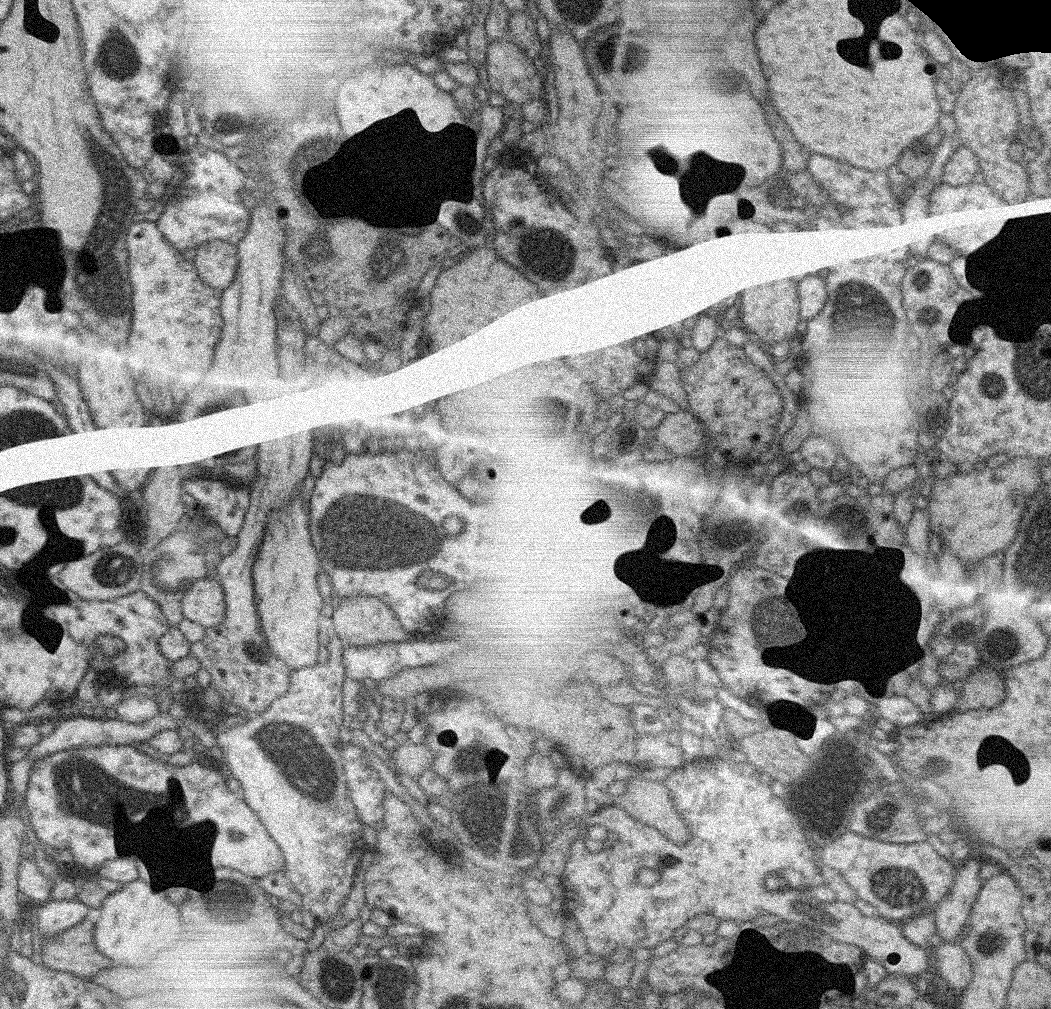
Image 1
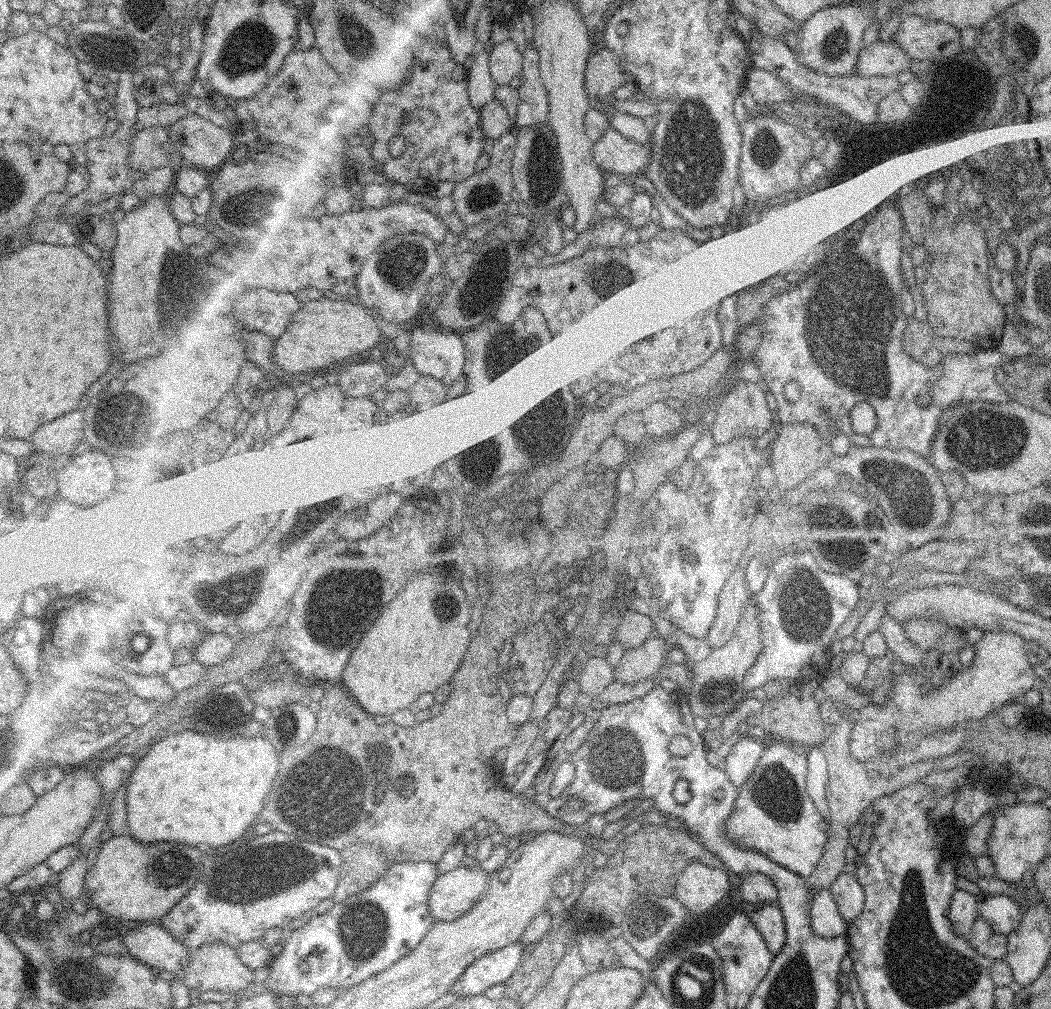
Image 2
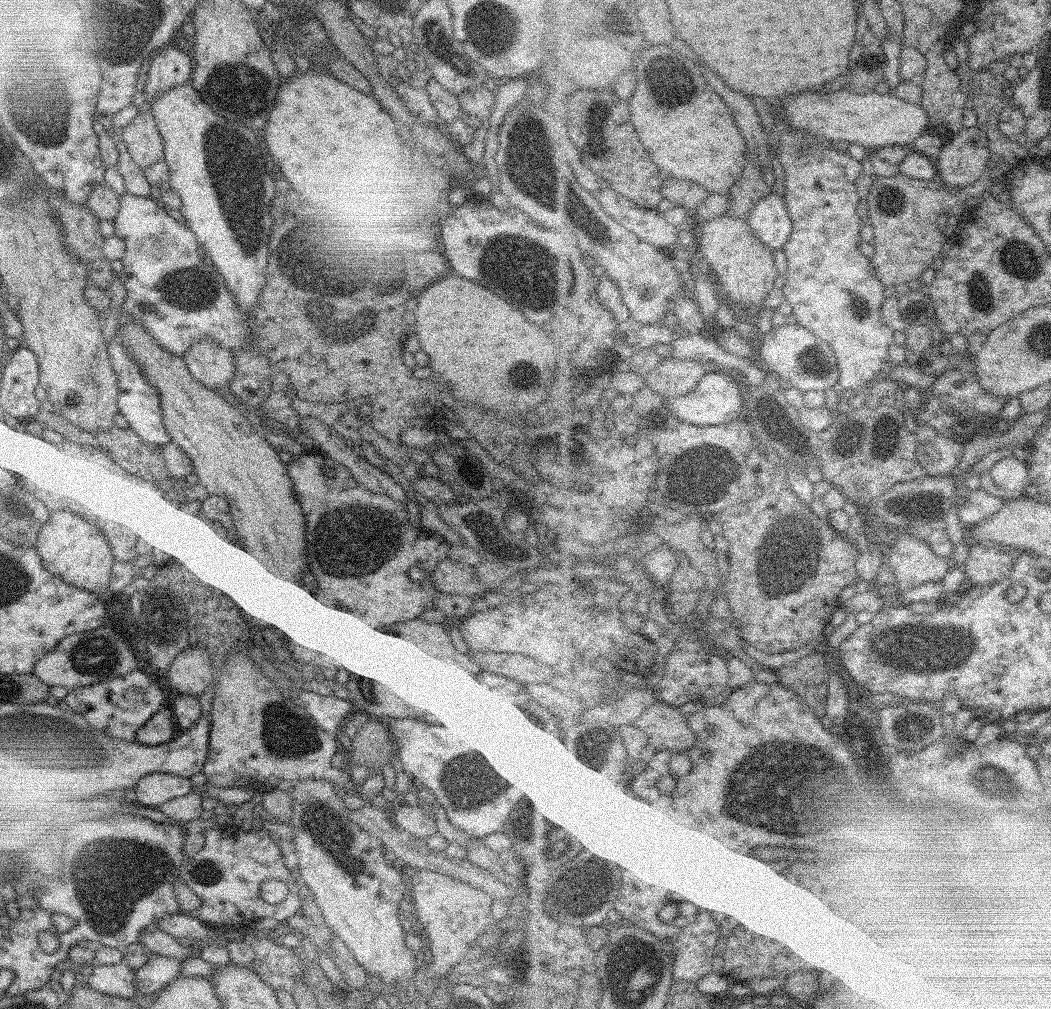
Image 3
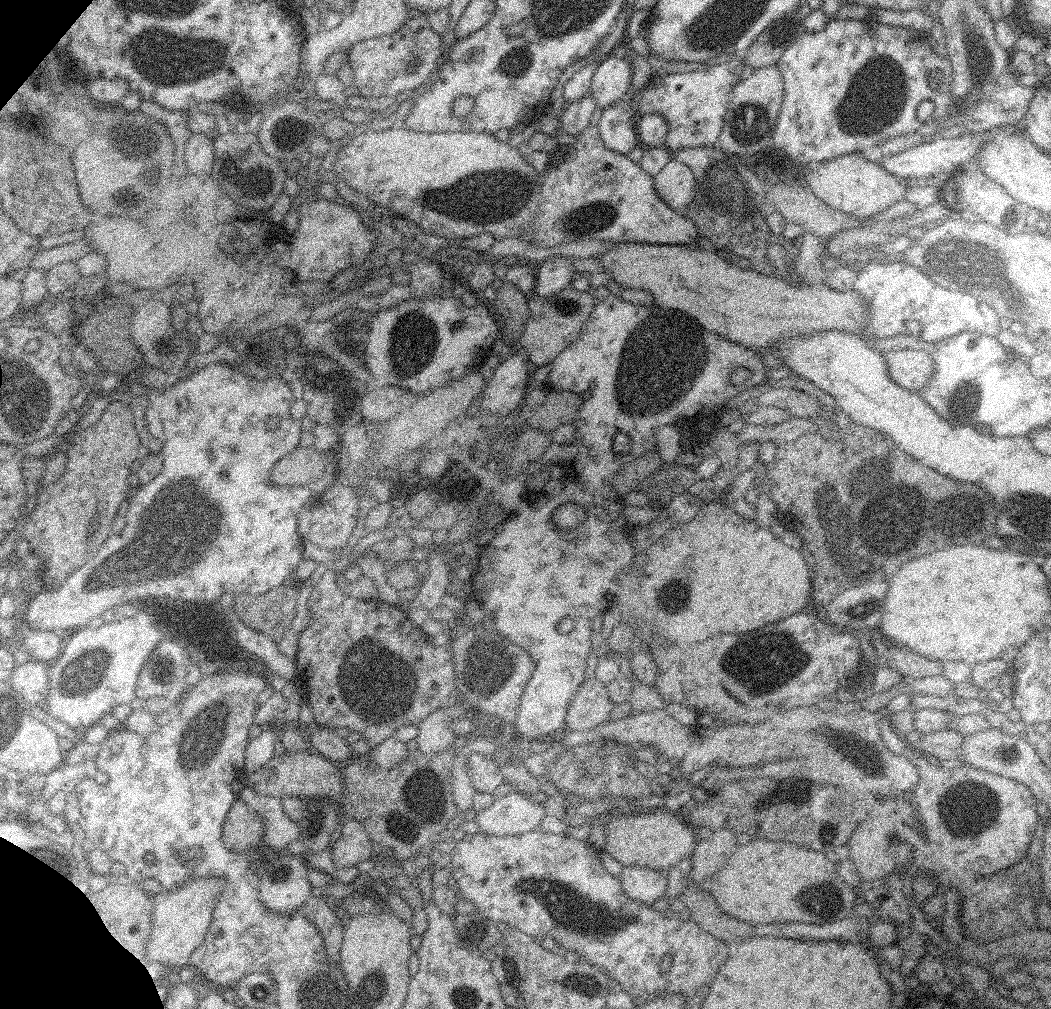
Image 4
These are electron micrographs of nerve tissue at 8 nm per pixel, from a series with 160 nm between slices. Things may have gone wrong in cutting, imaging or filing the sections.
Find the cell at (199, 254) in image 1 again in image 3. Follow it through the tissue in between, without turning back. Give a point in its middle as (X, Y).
(212, 366)

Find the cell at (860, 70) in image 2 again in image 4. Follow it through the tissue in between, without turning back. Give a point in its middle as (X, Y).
(29, 682)

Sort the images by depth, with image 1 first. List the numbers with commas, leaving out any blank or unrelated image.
1, 4, 3, 2

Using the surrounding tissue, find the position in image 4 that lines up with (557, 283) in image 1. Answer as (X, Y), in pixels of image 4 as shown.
(729, 662)

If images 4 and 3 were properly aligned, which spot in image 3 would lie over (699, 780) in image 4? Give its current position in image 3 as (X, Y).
(657, 241)

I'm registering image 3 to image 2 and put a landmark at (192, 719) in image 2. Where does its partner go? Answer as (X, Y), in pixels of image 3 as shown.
(397, 131)

